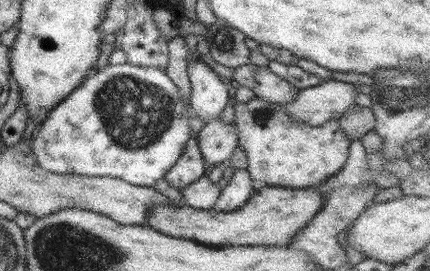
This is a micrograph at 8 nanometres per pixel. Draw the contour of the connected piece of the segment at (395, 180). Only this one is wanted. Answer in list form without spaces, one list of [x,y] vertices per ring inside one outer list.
[[[351,140],[349,149],[350,158],[342,170],[326,184],[316,187],[319,193],[327,198],[332,189],[342,185],[358,186],[360,183],[376,183],[382,189],[400,186],[401,180],[397,174],[388,170],[371,170],[367,166],[367,153],[362,147],[362,142]]]

